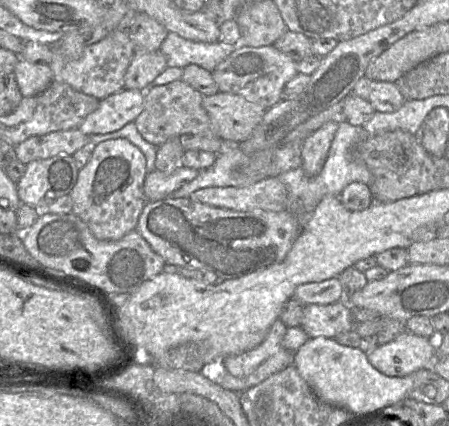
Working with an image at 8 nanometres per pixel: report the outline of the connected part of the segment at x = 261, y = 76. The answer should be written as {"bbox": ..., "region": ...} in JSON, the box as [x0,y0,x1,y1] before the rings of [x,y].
{"bbox":[212,45,297,110],"region":[[[273,45],[238,47],[212,72],[219,92],[240,95],[266,110],[281,101],[284,87],[296,74],[297,62]]]}

